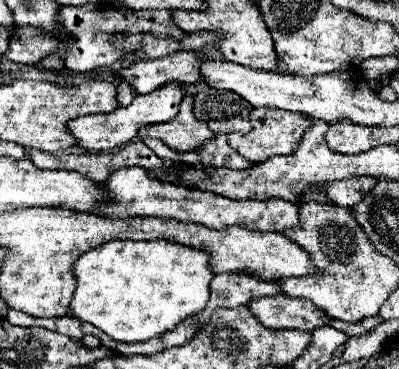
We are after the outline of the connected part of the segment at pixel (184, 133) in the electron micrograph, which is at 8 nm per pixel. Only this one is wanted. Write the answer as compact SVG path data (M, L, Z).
M187 94L181 100L179 114L173 120L165 122L165 124L143 126L139 130L139 136L141 138L145 138L145 136L159 138L177 152L191 152L191 150L199 148L203 142L207 142L209 138L213 138L215 134L207 128L205 122L201 122L193 116L193 96Z

